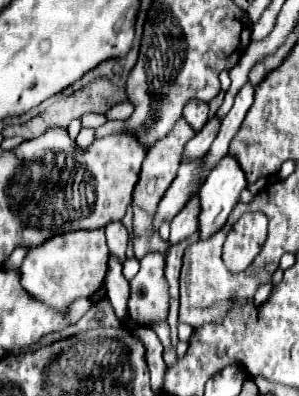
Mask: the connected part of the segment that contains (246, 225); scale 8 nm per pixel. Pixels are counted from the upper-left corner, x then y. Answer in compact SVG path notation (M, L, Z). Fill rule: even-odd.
M244 213L224 241L224 263L232 273L248 269L266 241L268 219L262 213Z

